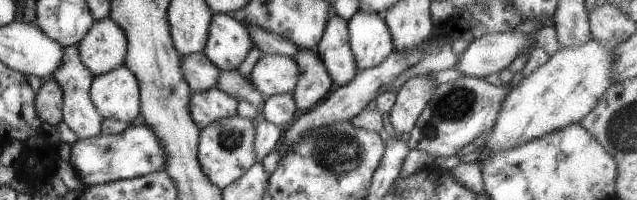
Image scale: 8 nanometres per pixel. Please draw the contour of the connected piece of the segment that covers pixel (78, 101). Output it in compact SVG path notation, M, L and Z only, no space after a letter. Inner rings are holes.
M76 45L65 46L62 50L62 64L59 64L59 67L52 73L52 78L62 91L62 121L75 133L77 138L85 139L100 133L102 120L100 113L93 107L88 94L94 75L82 64Z

